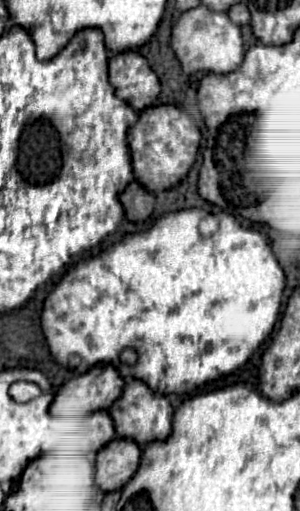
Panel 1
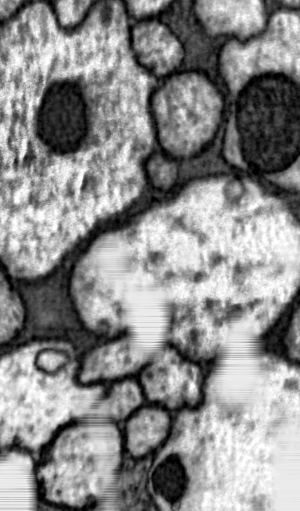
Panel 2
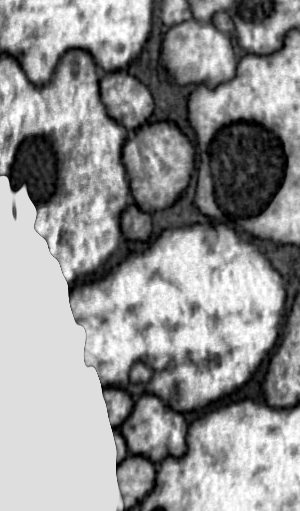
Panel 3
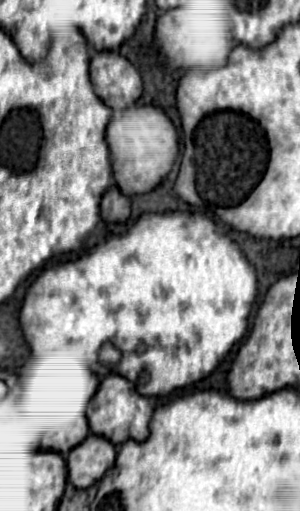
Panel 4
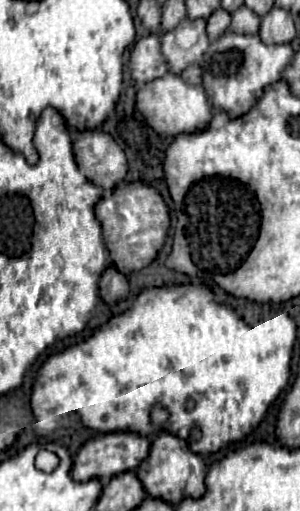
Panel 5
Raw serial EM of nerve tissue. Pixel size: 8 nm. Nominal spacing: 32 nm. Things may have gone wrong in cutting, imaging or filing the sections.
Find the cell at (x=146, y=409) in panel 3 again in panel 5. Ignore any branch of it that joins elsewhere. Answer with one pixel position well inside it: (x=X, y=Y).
(x=173, y=472)

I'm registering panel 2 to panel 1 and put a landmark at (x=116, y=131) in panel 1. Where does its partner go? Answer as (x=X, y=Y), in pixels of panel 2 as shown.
(x=140, y=98)

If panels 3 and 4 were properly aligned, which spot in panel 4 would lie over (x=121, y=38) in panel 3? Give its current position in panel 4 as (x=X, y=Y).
(x=115, y=18)

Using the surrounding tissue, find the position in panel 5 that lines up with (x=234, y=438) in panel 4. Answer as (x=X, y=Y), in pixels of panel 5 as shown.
(x=290, y=485)

